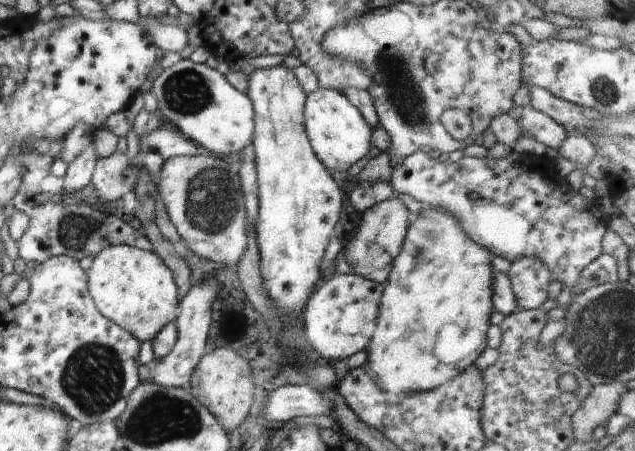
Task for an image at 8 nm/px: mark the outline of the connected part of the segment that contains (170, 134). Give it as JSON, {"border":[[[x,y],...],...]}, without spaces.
{"border":[[[167,123],[140,141],[140,148],[141,154],[159,152],[165,161],[174,156],[211,155],[207,149],[195,145],[194,141],[185,138],[177,128],[173,128]]]}

